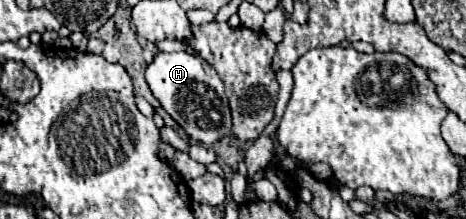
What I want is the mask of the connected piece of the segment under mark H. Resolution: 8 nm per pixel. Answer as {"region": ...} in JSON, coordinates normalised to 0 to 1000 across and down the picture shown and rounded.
{"region":[[[341,237],[315,301],[311,365],[328,438],[414,639],[431,658],[457,658],[496,603],[496,511],[479,365],[431,256],[406,237]]]}

